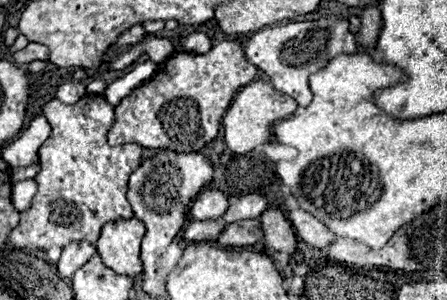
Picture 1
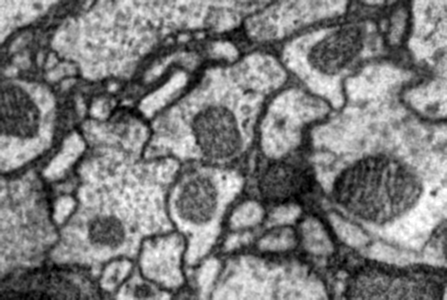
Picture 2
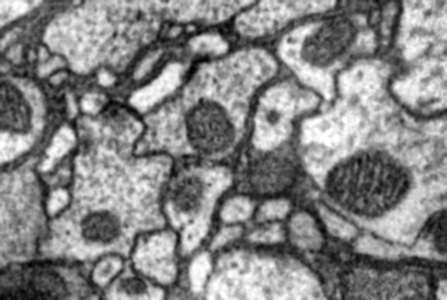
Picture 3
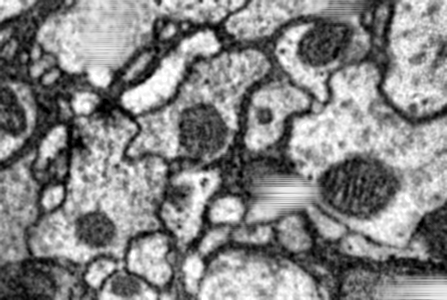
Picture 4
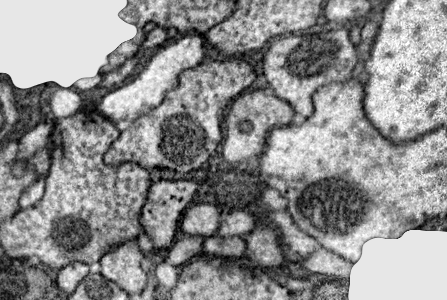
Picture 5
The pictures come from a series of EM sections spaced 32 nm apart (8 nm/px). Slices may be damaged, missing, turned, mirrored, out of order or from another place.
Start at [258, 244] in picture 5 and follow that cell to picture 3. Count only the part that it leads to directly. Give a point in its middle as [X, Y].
[303, 231]

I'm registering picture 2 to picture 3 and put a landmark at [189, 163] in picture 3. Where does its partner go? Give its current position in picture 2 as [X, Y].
[198, 168]

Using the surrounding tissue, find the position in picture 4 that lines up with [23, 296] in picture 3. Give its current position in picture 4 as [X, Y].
[16, 296]

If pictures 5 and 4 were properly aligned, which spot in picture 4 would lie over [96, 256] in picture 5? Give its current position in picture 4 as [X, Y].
[122, 253]

